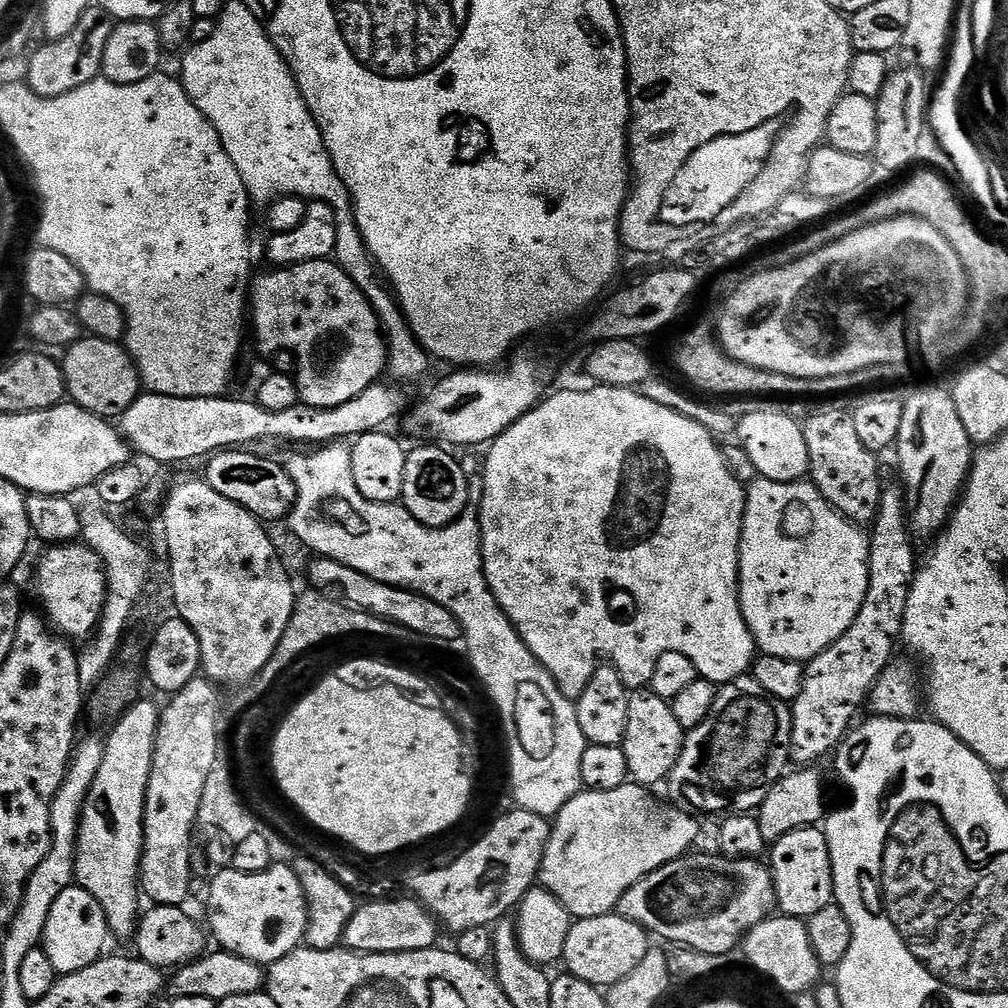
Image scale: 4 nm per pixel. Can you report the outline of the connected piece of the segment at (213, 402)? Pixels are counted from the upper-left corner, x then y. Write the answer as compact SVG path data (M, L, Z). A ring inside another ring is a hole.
M377 382L371 384L358 398L350 398L350 402L342 402L342 406L333 408L315 408L305 404L290 406L285 412L271 412L266 410L255 399L231 400L231 395L207 396L206 398L182 398L170 394L158 394L145 391L118 418L118 431L123 436L129 449L156 464L184 464L187 460L200 460L212 455L213 452L225 450L244 450L249 446L256 446L259 440L290 440L298 446L323 446L327 443L348 442L357 436L364 436L368 432L383 429L396 415L407 413L410 403L404 397L403 387L395 383Z

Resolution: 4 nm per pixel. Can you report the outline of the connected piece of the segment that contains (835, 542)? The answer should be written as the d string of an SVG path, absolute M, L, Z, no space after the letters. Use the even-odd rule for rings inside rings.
M763 478L753 479L753 484L750 483L746 488L746 495L744 497L744 525L742 526L742 534L740 535L740 609L746 618L746 626L750 630L750 634L756 640L757 649L763 655L773 655L774 658L782 658L786 660L795 660L799 662L807 662L813 660L818 654L822 654L822 650L826 650L835 642L842 634L846 634L846 630L850 630L850 626L854 622L854 618L858 618L858 610L862 610L862 598L866 598L866 590L868 589L868 582L866 579L866 561L868 559L868 545L870 538L869 533L865 531L859 524L851 524L844 515L838 510L834 510L830 506L830 502L826 502L826 498L822 498L822 494L816 489L816 485L809 482L807 479L795 480L789 484L775 484L773 480L765 480Z

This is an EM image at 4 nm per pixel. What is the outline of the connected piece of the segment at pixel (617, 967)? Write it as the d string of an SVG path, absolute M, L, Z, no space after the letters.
M609 914L577 919L570 926L570 934L566 934L562 964L568 967L565 968L567 975L582 978L582 982L590 982L598 989L607 990L622 982L626 974L637 968L638 962L646 958L649 947L648 929L638 922L630 922L630 918L625 916Z

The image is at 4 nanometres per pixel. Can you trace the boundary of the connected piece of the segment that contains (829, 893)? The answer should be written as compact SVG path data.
M819 827L790 830L774 841L770 848L770 867L776 891L776 908L783 915L809 918L834 900L834 874L830 862L828 839Z

